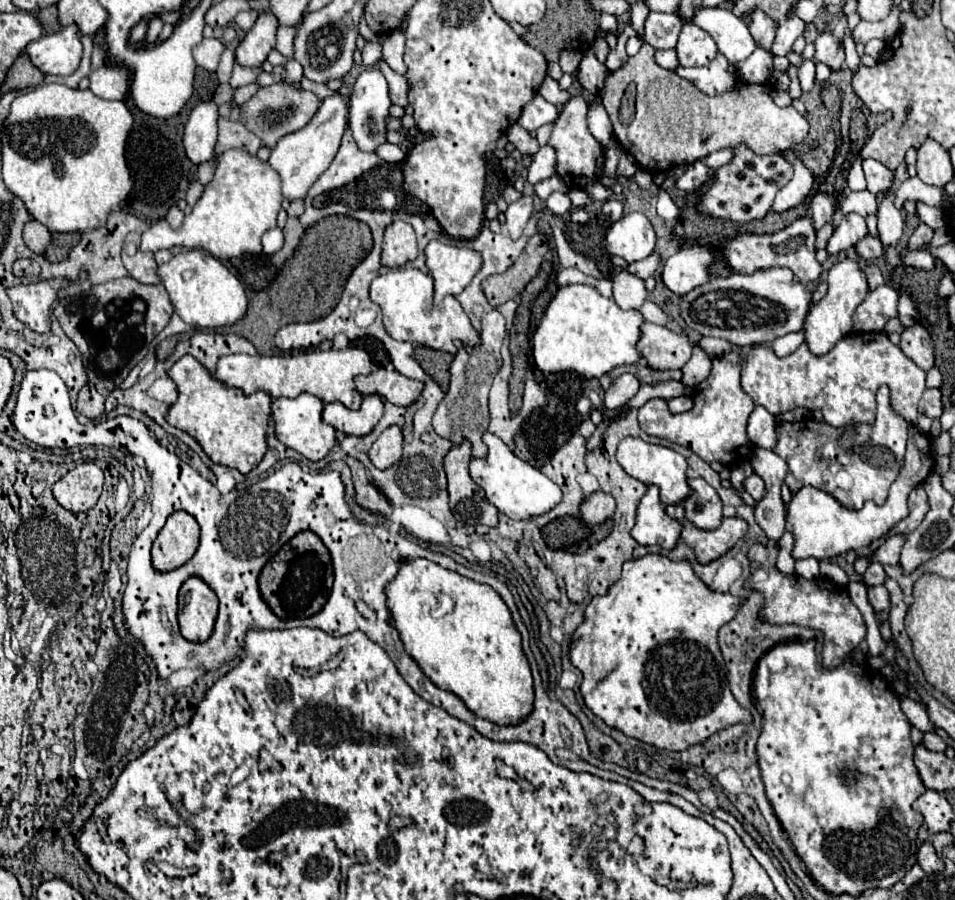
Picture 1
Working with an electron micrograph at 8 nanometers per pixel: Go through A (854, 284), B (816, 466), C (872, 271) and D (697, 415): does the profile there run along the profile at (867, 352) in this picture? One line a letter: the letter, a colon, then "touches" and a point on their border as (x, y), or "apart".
A: touches (829, 350)
B: touches (875, 412)
C: apart
D: touches (743, 388)

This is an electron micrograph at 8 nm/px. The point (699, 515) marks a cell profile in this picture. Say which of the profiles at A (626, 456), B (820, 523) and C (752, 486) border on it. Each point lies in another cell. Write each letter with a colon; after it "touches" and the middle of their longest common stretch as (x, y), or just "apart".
A: touches (690, 488)
B: apart
C: apart

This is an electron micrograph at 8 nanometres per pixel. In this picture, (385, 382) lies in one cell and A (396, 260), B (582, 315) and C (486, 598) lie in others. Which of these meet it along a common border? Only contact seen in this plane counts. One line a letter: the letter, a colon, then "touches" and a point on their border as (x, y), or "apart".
A: apart
B: apart
C: apart

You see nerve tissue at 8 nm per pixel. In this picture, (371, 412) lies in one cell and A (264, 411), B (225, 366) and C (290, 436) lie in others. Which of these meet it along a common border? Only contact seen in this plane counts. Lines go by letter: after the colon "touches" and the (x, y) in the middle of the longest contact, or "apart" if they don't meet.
A: apart
B: touches (344, 404)
C: touches (324, 420)

